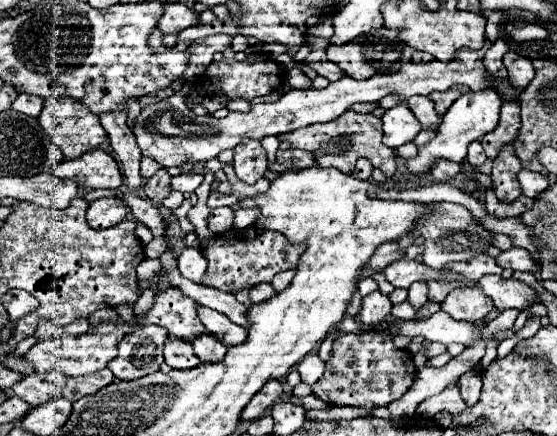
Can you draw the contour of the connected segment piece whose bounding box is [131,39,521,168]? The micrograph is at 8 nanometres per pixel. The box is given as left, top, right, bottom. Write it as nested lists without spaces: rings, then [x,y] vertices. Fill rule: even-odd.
[[[486,39],[484,48],[481,50],[469,50],[463,48],[457,52],[457,56],[449,62],[431,60],[431,62],[407,62],[401,66],[395,74],[377,74],[367,80],[353,80],[351,76],[343,76],[337,82],[331,82],[323,90],[315,88],[291,88],[285,92],[277,102],[271,104],[253,104],[247,114],[229,112],[227,118],[213,118],[213,116],[195,116],[183,102],[183,92],[173,94],[171,98],[163,98],[157,104],[149,104],[141,108],[139,116],[133,120],[133,134],[137,140],[137,146],[141,148],[143,156],[153,158],[161,166],[181,166],[183,162],[199,162],[199,160],[211,160],[221,150],[235,148],[243,138],[263,138],[263,136],[277,136],[281,132],[293,132],[297,128],[305,128],[317,122],[331,122],[339,118],[345,110],[349,110],[357,102],[379,102],[381,98],[393,94],[401,100],[407,100],[415,94],[429,96],[433,90],[449,90],[451,86],[465,84],[471,90],[483,90],[487,86],[497,86],[503,100],[517,100],[521,90],[517,90],[507,78],[499,80],[489,76],[489,72],[483,66],[483,54],[491,46]]]

